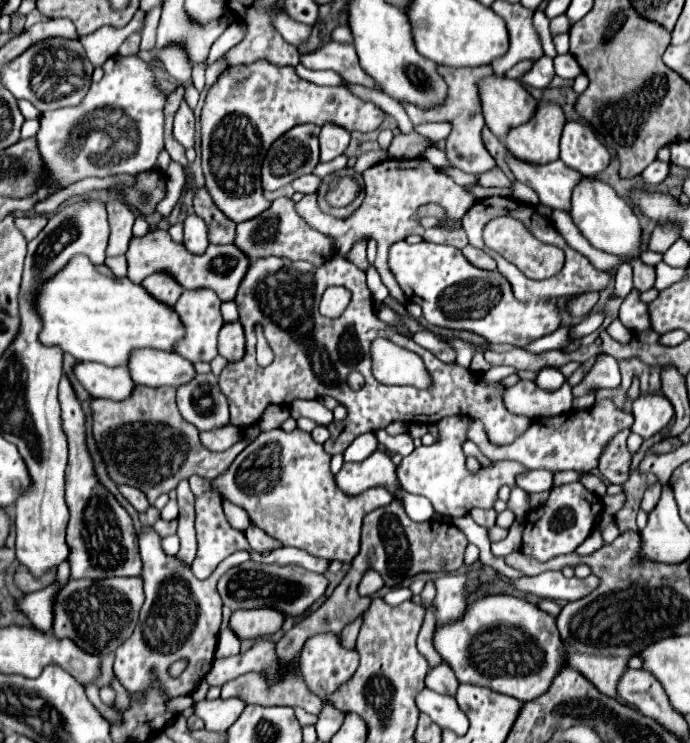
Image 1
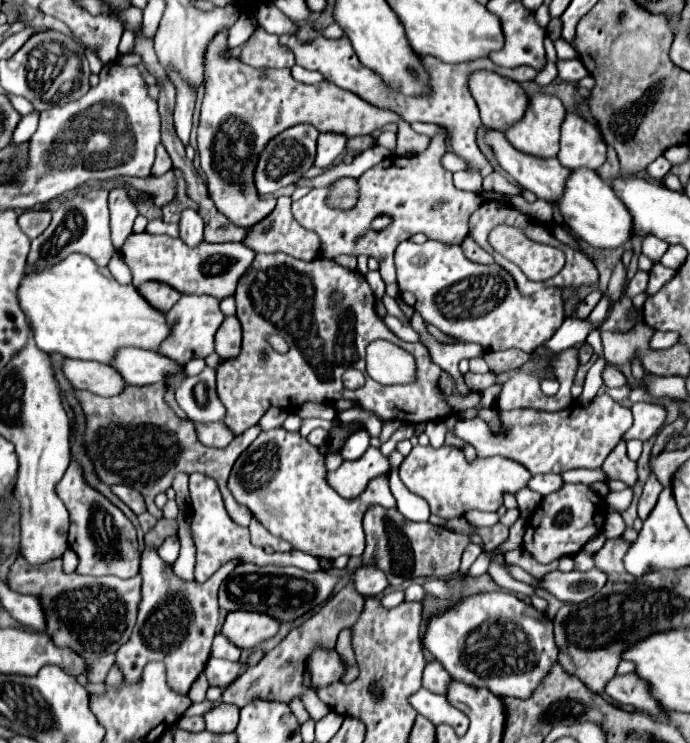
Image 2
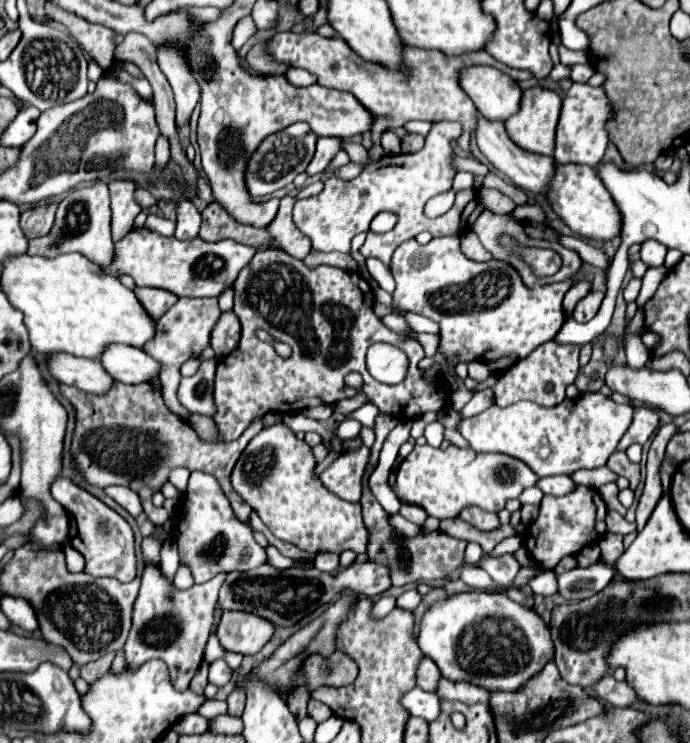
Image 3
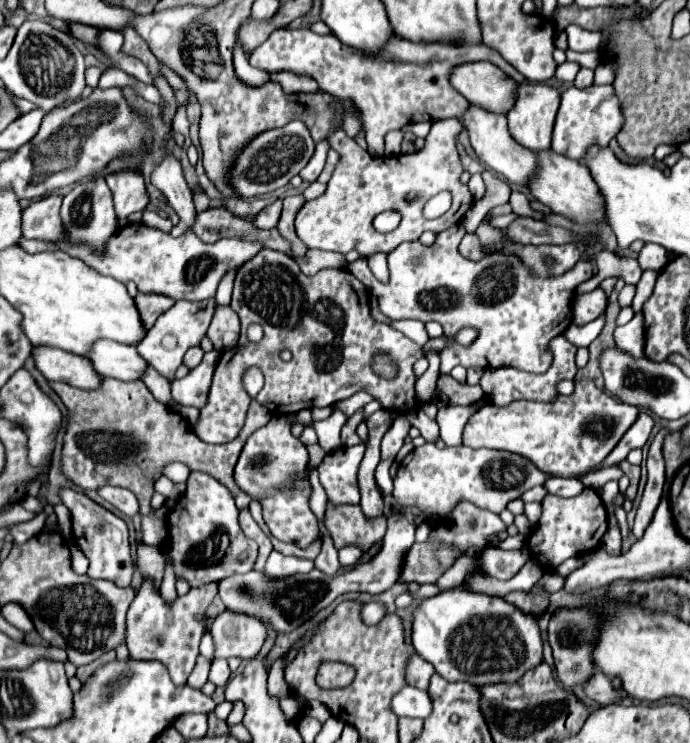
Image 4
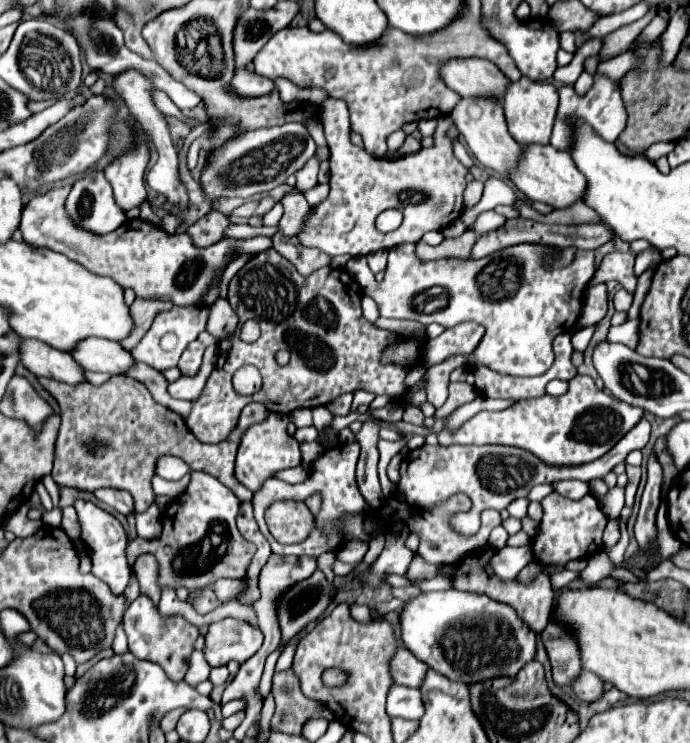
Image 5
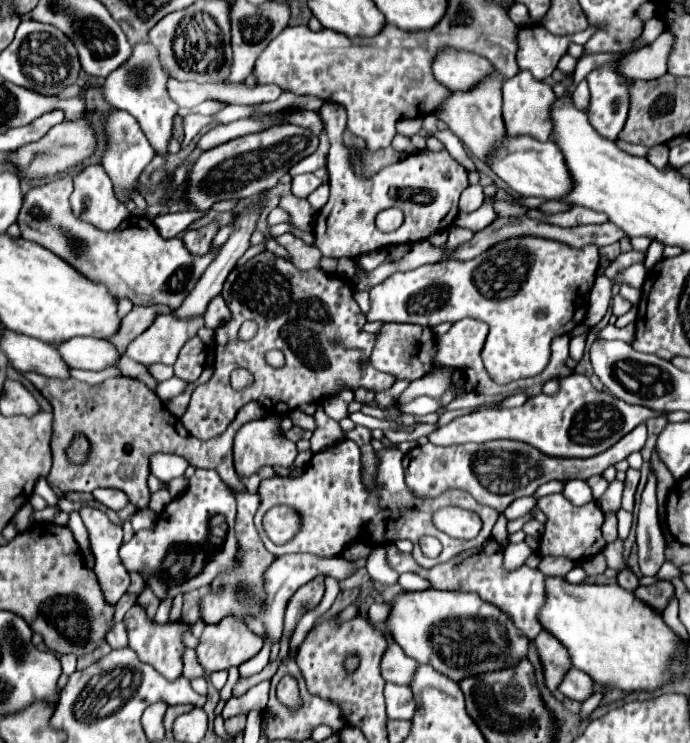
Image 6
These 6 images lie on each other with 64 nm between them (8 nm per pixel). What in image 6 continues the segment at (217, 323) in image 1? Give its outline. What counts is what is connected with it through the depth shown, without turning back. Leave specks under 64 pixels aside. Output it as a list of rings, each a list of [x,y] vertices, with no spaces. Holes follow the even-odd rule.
[[[160,314],[154,324],[140,334],[124,352],[140,364],[166,364],[172,366],[182,346],[196,336],[204,326],[204,316],[176,318],[174,314]]]

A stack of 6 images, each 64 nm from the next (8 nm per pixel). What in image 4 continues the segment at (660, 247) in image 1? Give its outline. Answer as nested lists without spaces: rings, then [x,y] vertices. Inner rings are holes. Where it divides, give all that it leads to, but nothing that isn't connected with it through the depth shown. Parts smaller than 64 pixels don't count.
[[[646,244],[638,254],[638,262],[640,262],[642,270],[648,270],[648,268],[658,270],[668,264],[668,252],[664,248],[660,248],[658,244]]]

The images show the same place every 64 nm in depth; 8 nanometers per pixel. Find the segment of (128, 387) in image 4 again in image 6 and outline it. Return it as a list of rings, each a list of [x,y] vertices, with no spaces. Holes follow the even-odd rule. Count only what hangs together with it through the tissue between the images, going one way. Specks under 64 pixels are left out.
[[[28,372],[26,378],[52,402],[54,406],[54,434],[52,434],[52,456],[54,456],[54,466],[48,474],[48,482],[58,486],[64,494],[68,492],[94,492],[96,488],[116,488],[128,494],[130,502],[142,510],[148,508],[150,502],[150,490],[148,490],[148,476],[150,476],[150,458],[156,452],[168,452],[168,454],[178,454],[182,458],[188,460],[190,466],[194,468],[204,468],[204,470],[216,470],[218,476],[224,480],[224,484],[228,488],[240,488],[240,492],[246,490],[246,486],[240,482],[236,470],[234,470],[234,462],[232,462],[232,444],[234,444],[234,436],[240,430],[240,426],[244,426],[248,420],[260,420],[264,418],[264,410],[260,404],[252,402],[246,404],[244,408],[240,408],[240,412],[236,414],[234,422],[228,426],[228,430],[224,434],[220,434],[214,440],[198,440],[194,436],[190,436],[186,432],[186,428],[182,426],[180,418],[172,416],[172,412],[168,412],[168,408],[156,398],[156,394],[140,380],[134,378],[126,378],[126,376],[118,376],[118,378],[110,378],[98,386],[90,386],[78,380],[56,380],[56,378],[48,378],[42,374],[34,374]],[[74,436],[86,436],[90,442],[90,452],[88,452],[88,460],[84,464],[72,464],[70,458],[66,456],[66,448],[72,444]]]

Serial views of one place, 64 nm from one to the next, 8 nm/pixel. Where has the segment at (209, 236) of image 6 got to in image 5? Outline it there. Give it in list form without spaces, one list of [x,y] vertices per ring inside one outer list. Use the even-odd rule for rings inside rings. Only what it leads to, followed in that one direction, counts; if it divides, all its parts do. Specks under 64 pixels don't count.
[[[210,210],[204,218],[200,218],[198,222],[194,222],[188,228],[188,234],[192,236],[196,246],[210,246],[216,244],[218,240],[224,238],[224,230],[230,226],[230,218],[222,212]]]

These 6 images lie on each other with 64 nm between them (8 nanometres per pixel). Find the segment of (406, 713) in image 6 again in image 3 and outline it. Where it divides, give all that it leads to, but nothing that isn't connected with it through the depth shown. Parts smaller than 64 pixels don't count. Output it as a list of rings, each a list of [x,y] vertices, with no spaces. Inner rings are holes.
[[[414,688],[402,696],[402,704],[412,716],[420,716],[428,722],[432,722],[432,720],[436,720],[436,716],[440,716],[440,700],[436,700],[434,692]]]

